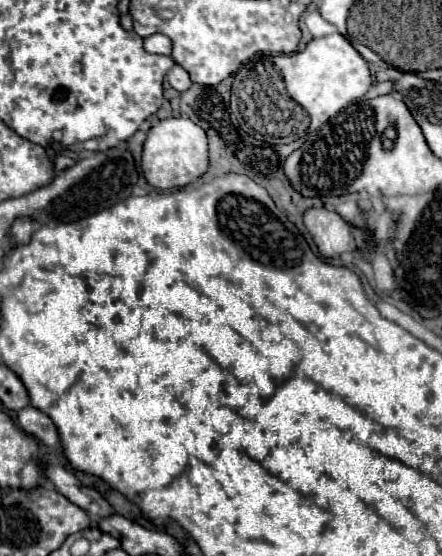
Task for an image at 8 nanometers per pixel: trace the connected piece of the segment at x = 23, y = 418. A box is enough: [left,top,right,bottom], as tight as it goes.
[18,405,60,447]

